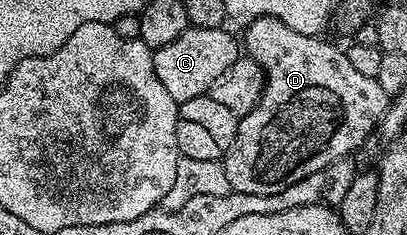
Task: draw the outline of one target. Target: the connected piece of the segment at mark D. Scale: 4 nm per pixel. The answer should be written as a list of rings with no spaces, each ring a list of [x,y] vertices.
[[[268,16],[252,20],[244,32],[247,33],[241,36],[242,47],[267,73],[267,85],[257,106],[253,106],[249,114],[238,117],[235,141],[221,163],[233,192],[272,196],[285,190],[285,186],[301,182],[301,178],[309,178],[309,174],[317,174],[317,170],[329,167],[333,161],[350,157],[350,152],[361,147],[367,135],[380,127],[389,98],[374,76],[358,72],[349,63],[346,51],[323,40],[322,35],[310,36],[289,30],[285,22]]]

